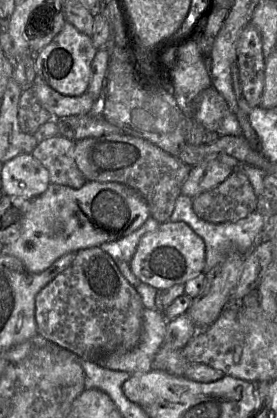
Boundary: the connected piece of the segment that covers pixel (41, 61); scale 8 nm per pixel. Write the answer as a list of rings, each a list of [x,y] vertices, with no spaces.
[[[65,23],[59,34],[35,55],[36,78],[41,78],[57,92],[66,96],[86,93],[91,79],[91,64],[97,49],[91,36],[85,35],[73,25]]]

